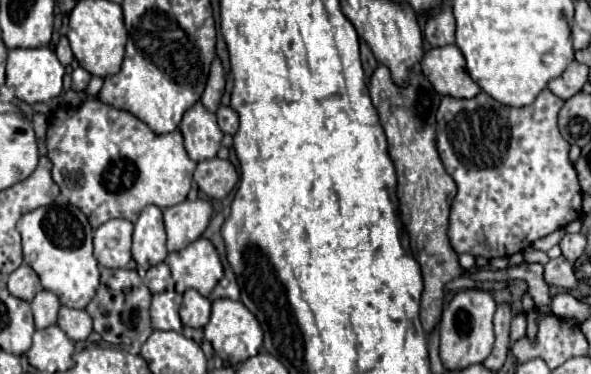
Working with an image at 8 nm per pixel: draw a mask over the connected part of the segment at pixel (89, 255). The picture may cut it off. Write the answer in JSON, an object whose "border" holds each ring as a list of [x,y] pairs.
{"border":[[[51,203],[25,213],[17,229],[21,233],[23,259],[39,275],[43,289],[55,293],[61,305],[85,309],[99,287],[99,265],[93,257],[93,229],[75,205]]]}

